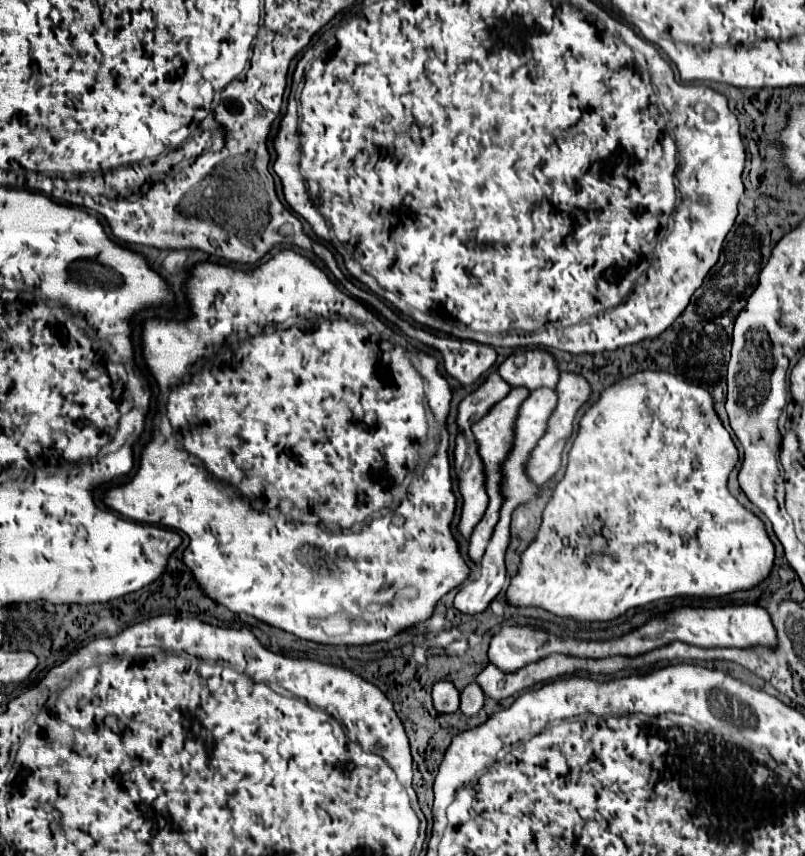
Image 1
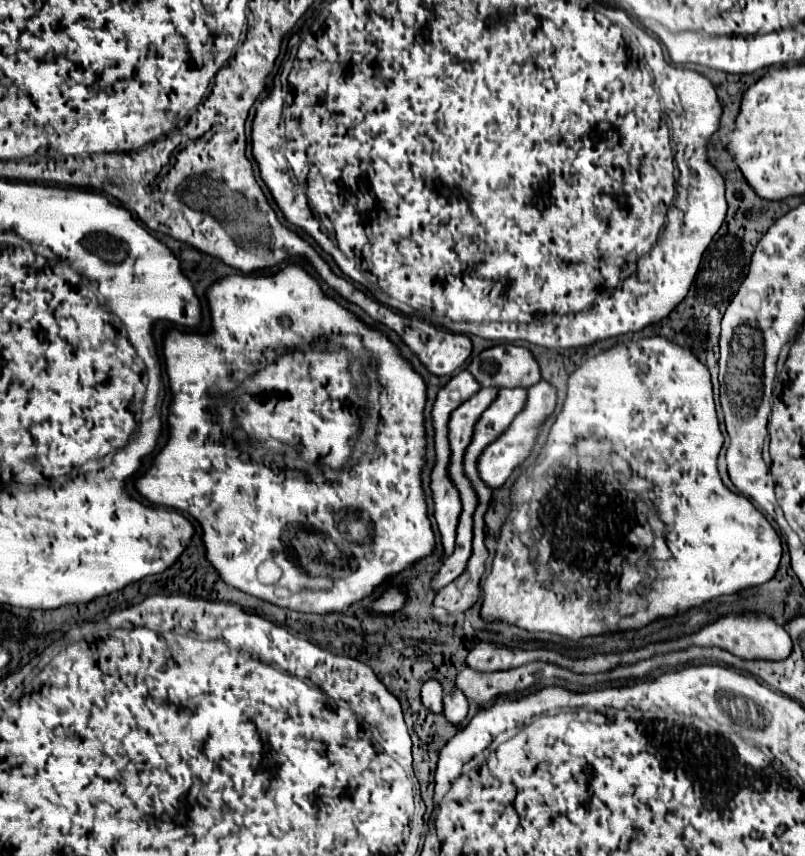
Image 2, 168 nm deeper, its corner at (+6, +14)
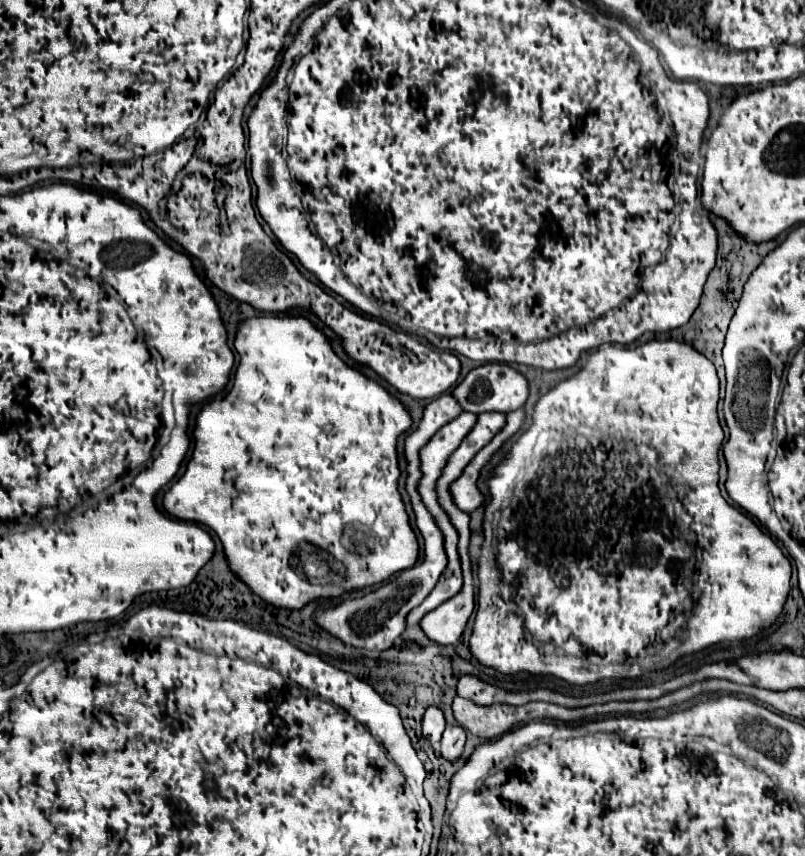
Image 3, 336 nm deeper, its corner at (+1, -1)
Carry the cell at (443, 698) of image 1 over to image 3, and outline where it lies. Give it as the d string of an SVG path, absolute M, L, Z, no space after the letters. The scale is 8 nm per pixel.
M435 706L427 708L425 716L423 716L423 736L435 744L441 740L441 734L445 730L445 718L443 718L443 712Z

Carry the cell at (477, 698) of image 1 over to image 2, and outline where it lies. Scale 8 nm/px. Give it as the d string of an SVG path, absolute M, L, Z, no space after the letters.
M454 687L450 693L444 695L444 715L452 723L462 723L468 713L468 699L462 693L462 689Z

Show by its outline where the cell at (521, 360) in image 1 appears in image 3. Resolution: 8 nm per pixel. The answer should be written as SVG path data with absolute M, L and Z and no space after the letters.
M483 364L473 368L457 386L455 390L451 390L451 396L457 400L457 404L461 406L463 412L473 412L473 414L481 414L481 412L513 412L517 408L521 408L527 400L529 388L527 388L527 380L513 370L509 364Z

